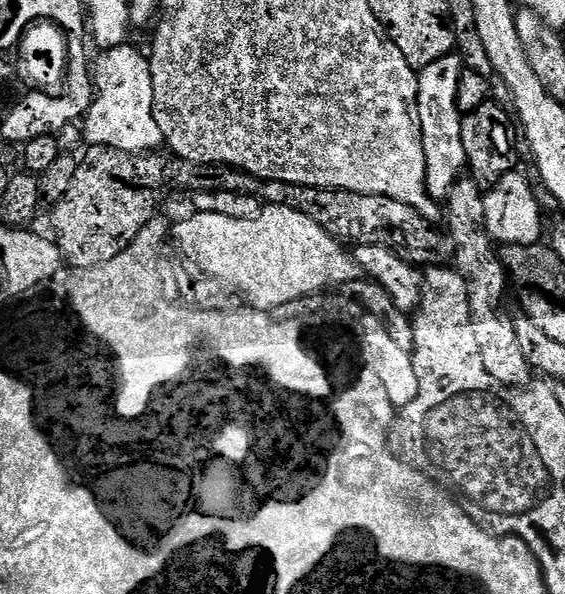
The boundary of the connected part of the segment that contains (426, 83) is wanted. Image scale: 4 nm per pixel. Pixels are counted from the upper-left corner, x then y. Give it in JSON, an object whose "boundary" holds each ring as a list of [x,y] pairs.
{"boundary":[[[451,54],[418,72],[418,121],[422,123],[426,155],[426,190],[435,198],[446,197],[467,167],[462,141],[463,113],[459,112],[456,102],[456,90],[463,71],[463,61]]]}

